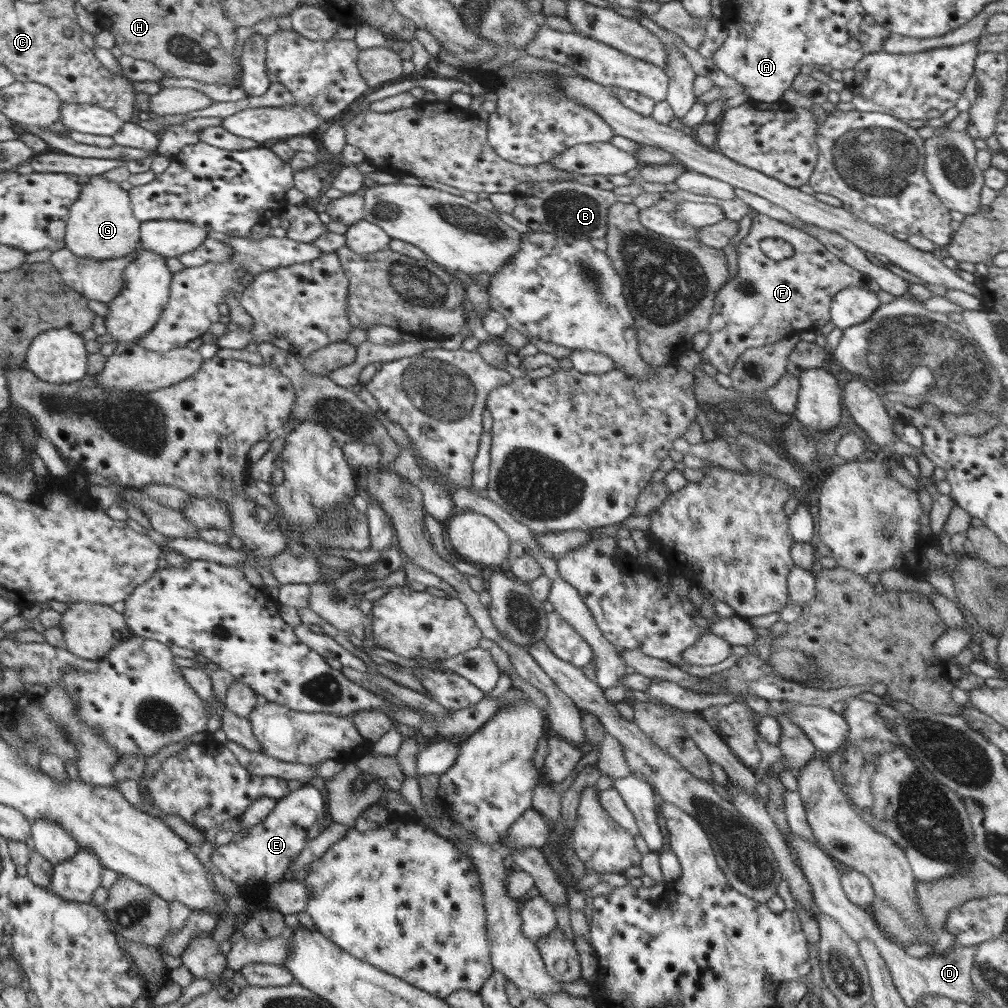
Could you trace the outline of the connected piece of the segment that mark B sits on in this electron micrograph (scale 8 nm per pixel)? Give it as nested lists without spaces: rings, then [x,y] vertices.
[[[526,182],[513,191],[515,208],[512,216],[532,231],[546,232],[575,240],[607,239],[607,217],[610,206],[617,202],[612,191],[576,182]]]

